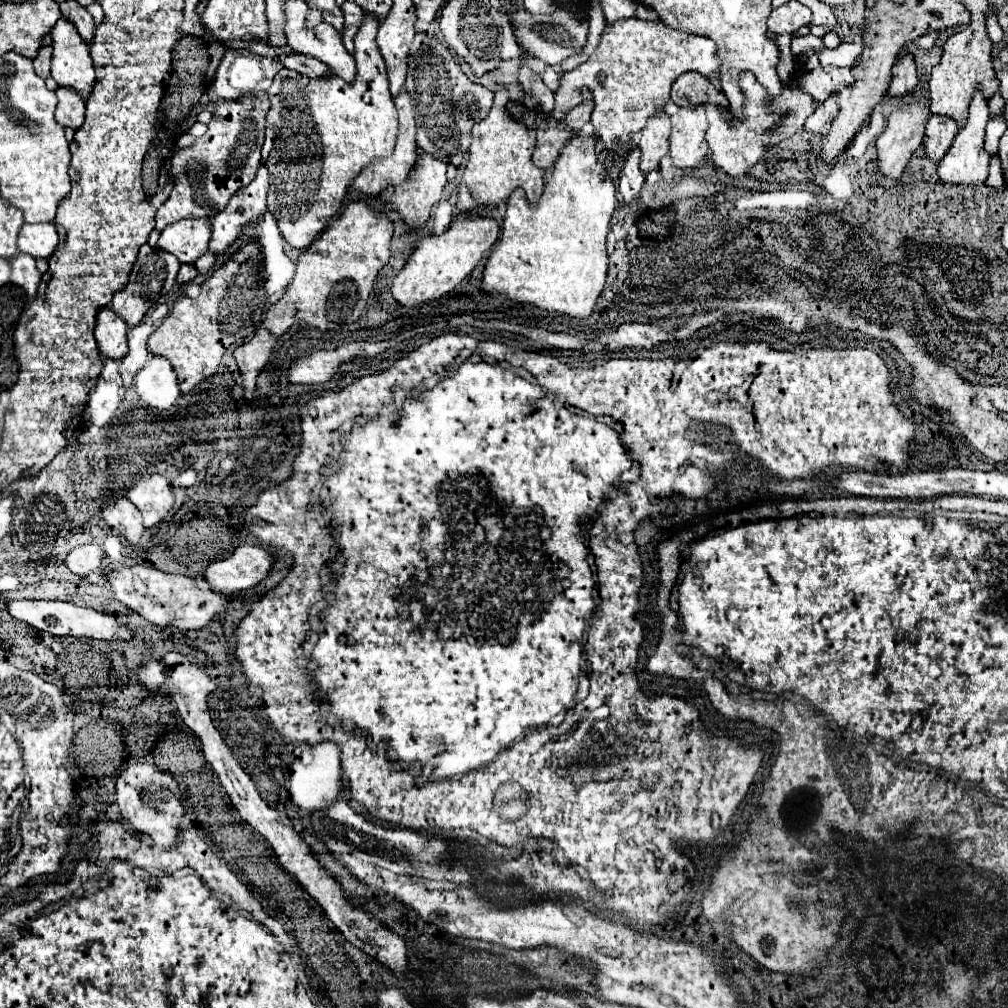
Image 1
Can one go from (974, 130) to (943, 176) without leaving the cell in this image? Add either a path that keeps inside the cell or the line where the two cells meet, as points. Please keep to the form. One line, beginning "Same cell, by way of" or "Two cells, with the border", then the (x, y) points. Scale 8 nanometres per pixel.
Same cell, by way of (969, 139)

